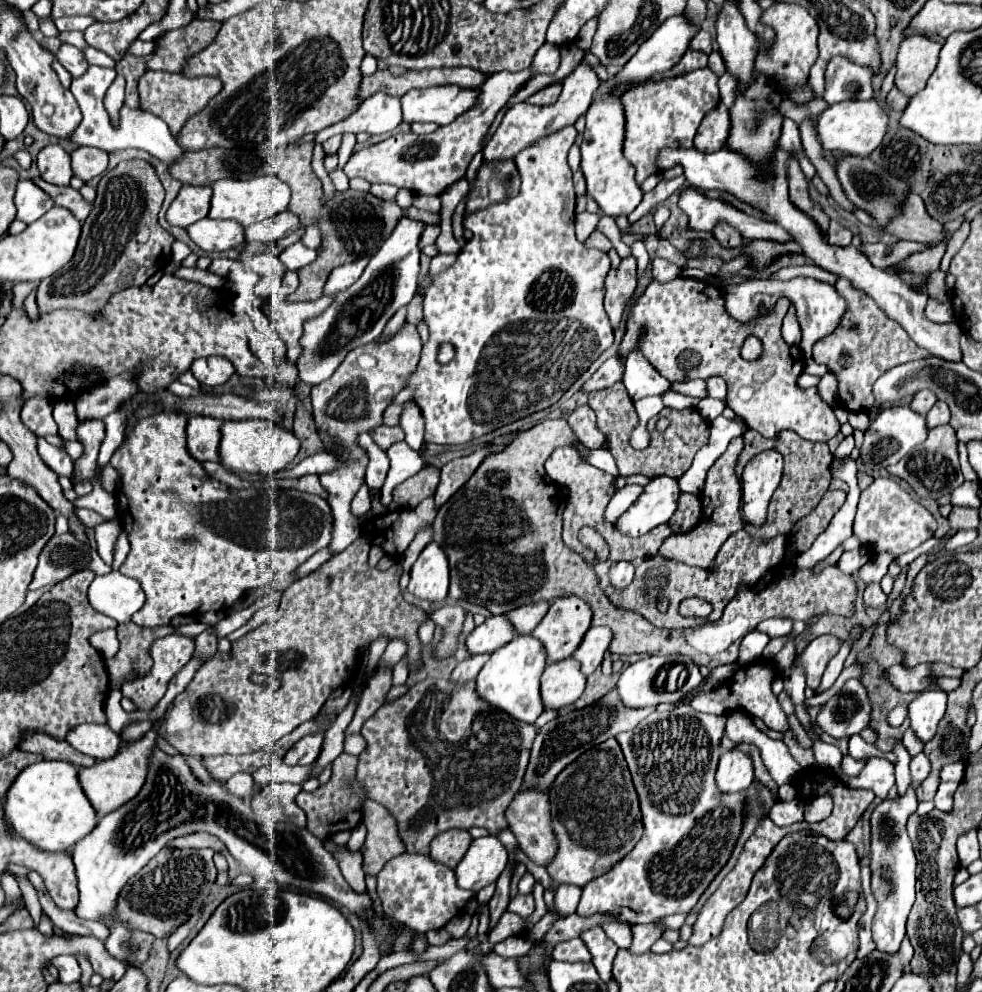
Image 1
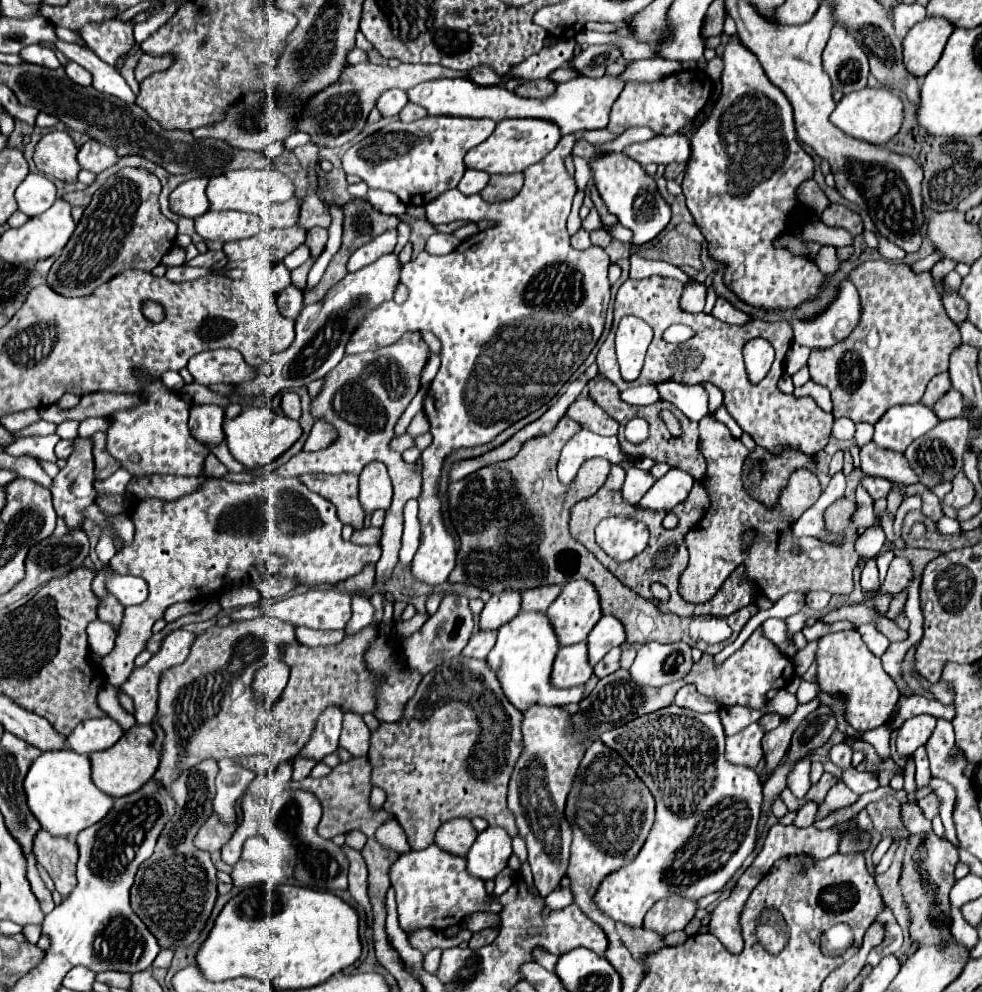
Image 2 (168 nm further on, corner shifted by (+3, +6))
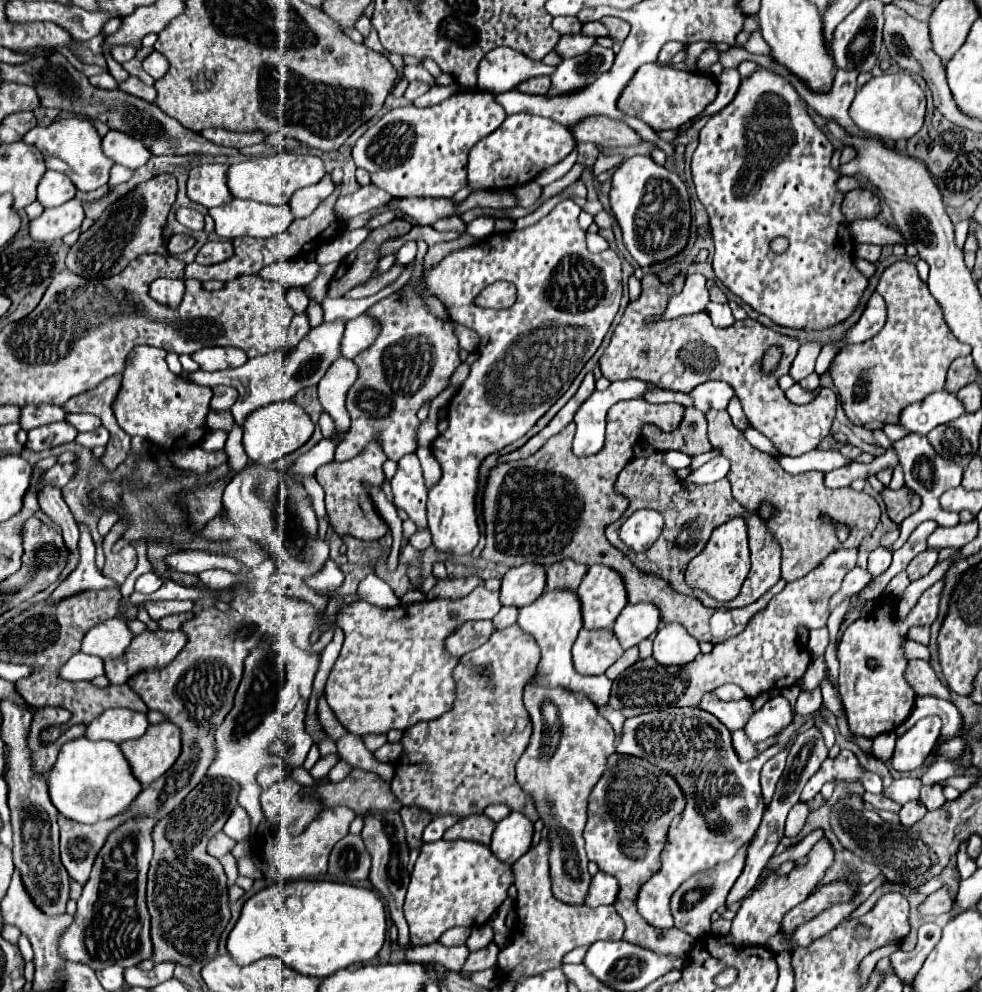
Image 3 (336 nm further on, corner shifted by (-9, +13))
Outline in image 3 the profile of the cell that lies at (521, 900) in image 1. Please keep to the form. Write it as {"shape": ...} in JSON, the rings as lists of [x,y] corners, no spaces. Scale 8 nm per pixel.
{"shape":[[[463,839],[423,843],[403,907],[411,931],[411,943],[435,943],[443,931],[457,925],[483,925],[503,903],[511,883],[511,867],[497,861],[487,845]]]}

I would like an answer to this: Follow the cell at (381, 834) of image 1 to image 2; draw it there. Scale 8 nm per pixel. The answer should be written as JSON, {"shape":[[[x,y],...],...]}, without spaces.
{"shape":[[[389,820],[383,826],[379,826],[379,830],[375,832],[375,840],[379,840],[385,848],[395,850],[399,854],[403,854],[411,848],[407,838],[405,838],[405,832],[403,832],[403,828],[399,826],[397,820]]]}

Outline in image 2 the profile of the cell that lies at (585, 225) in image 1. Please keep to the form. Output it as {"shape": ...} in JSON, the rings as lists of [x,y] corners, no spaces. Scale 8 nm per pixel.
{"shape":[[[581,228],[573,238],[571,238],[571,246],[575,250],[587,250],[591,246],[591,240],[589,240],[589,234]]]}

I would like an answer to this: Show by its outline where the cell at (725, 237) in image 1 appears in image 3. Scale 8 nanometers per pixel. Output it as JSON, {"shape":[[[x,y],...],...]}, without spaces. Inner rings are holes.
{"shape":[[[757,67],[749,77],[741,79],[735,99],[709,117],[699,133],[691,173],[697,197],[711,223],[715,241],[713,271],[731,293],[739,295],[777,325],[805,329],[831,327],[853,313],[867,287],[867,277],[851,261],[853,241],[847,229],[849,223],[841,213],[843,193],[835,187],[841,175],[831,169],[831,149],[829,139],[809,117],[807,103],[793,85],[765,67]],[[775,237],[789,239],[789,247],[781,255],[769,249]]]}

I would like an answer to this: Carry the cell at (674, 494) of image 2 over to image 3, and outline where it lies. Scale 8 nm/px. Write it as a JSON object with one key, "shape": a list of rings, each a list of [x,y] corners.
{"shape":[[[717,455],[717,457],[713,457],[711,461],[707,461],[705,465],[701,465],[699,469],[691,471],[691,473],[683,479],[683,483],[685,483],[685,485],[715,483],[715,481],[723,479],[723,477],[727,475],[727,471],[729,471],[729,461],[727,461],[725,457],[721,457],[721,455]]]}

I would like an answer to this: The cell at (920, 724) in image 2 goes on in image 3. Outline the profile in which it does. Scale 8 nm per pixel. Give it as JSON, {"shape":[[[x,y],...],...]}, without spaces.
{"shape":[[[925,717],[919,719],[909,731],[905,731],[895,745],[893,753],[893,769],[897,771],[911,771],[919,767],[931,753],[933,745],[937,743],[941,731],[939,717]]]}

